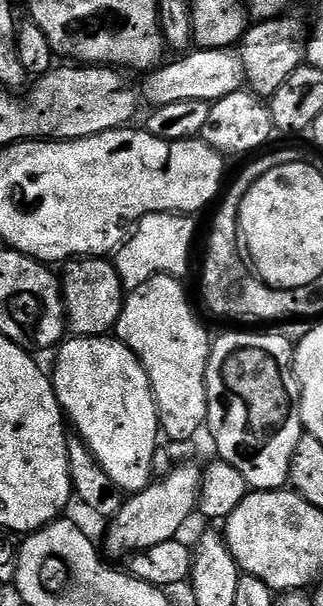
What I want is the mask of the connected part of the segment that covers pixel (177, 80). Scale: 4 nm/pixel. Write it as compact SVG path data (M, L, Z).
M230 48L225 49L198 49L194 51L184 52L176 61L168 60L166 63L160 64L158 67L150 70L146 74L147 77L143 81L143 89L141 88L141 97L144 102L148 101L148 106L158 107L165 103L181 103L184 99L201 99L202 101L210 101L212 103L225 99L225 95L233 95L240 92L244 88L243 68L241 67L241 59L238 52L232 51Z

